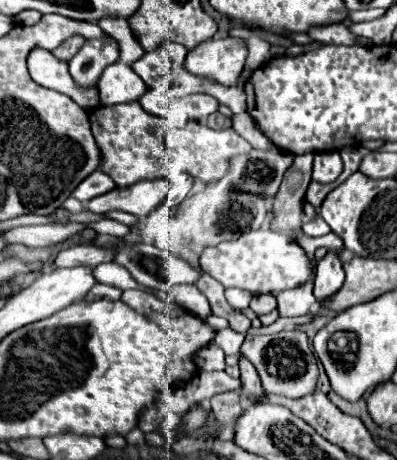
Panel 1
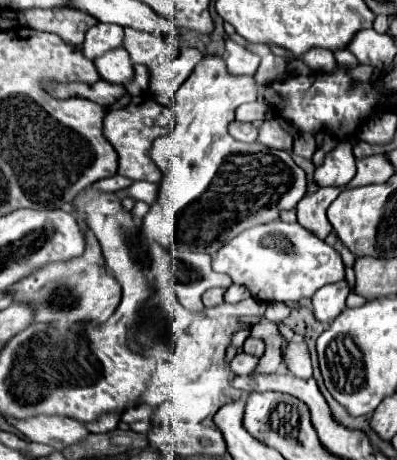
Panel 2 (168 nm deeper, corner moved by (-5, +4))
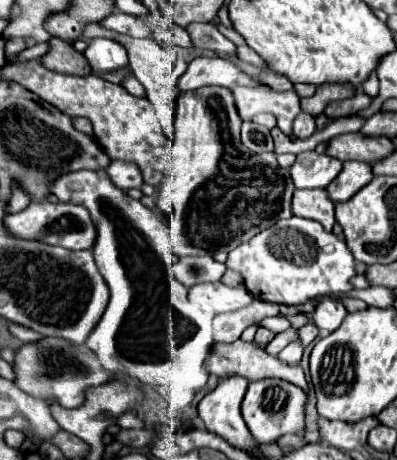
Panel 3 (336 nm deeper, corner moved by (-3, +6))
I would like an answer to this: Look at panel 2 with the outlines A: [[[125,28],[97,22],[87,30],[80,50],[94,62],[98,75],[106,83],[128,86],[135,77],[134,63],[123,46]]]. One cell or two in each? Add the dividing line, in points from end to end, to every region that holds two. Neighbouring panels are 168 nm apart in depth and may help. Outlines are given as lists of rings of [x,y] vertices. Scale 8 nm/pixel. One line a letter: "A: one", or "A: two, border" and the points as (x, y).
A: two, border (121, 46), (109, 50), (99, 56), (94, 62)

